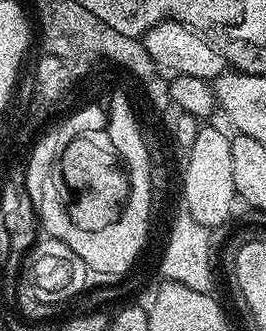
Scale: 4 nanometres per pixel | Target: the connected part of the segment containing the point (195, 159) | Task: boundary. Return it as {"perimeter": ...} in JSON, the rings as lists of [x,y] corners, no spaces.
{"perimeter":[[[201,125],[196,134],[195,145],[187,150],[189,160],[185,163],[185,176],[181,179],[181,191],[185,194],[184,210],[199,225],[216,229],[229,219],[233,203],[237,199],[237,190],[233,180],[231,162],[231,138],[217,127]]]}

